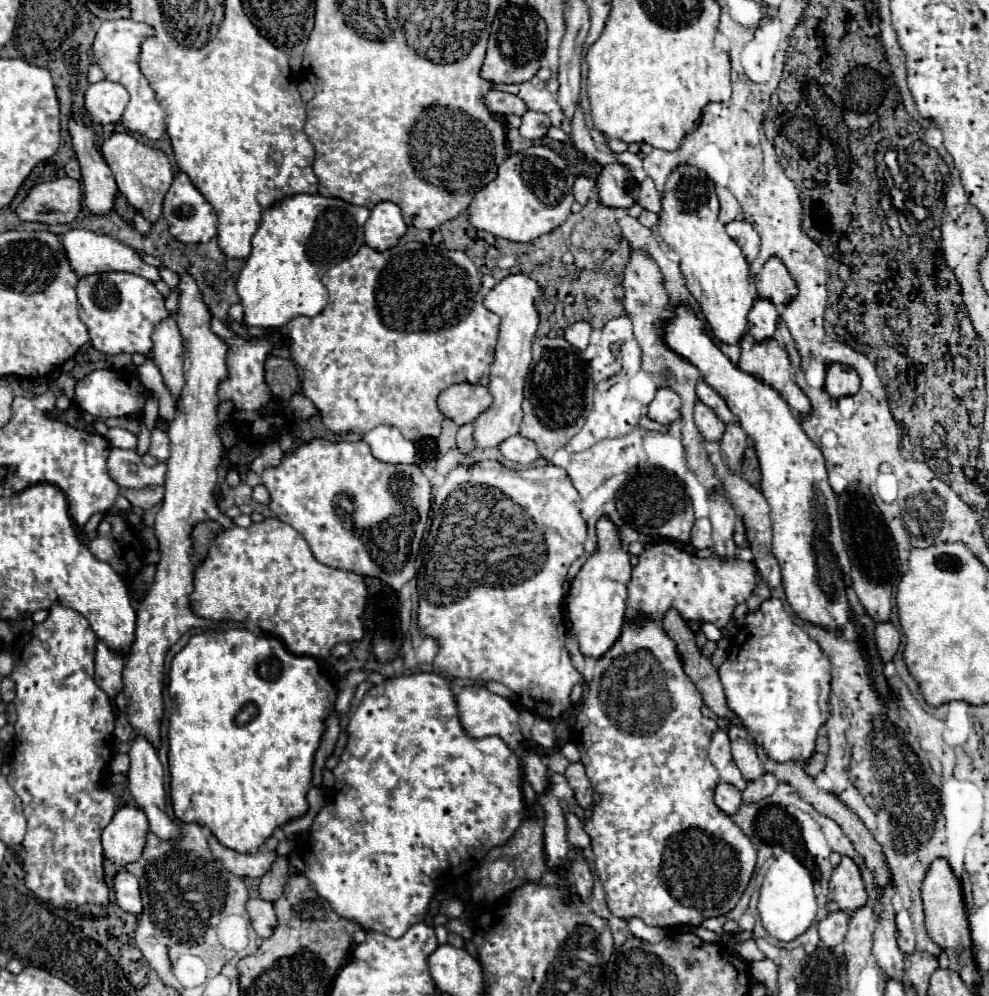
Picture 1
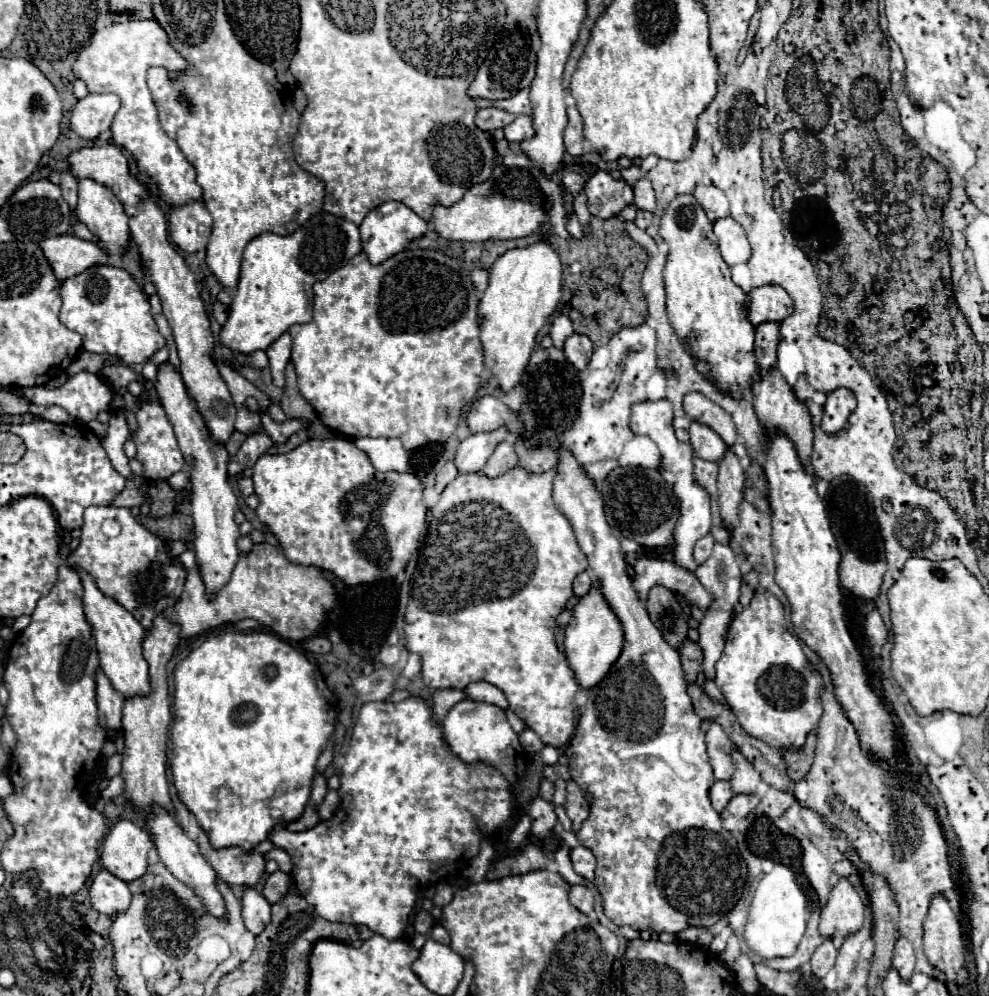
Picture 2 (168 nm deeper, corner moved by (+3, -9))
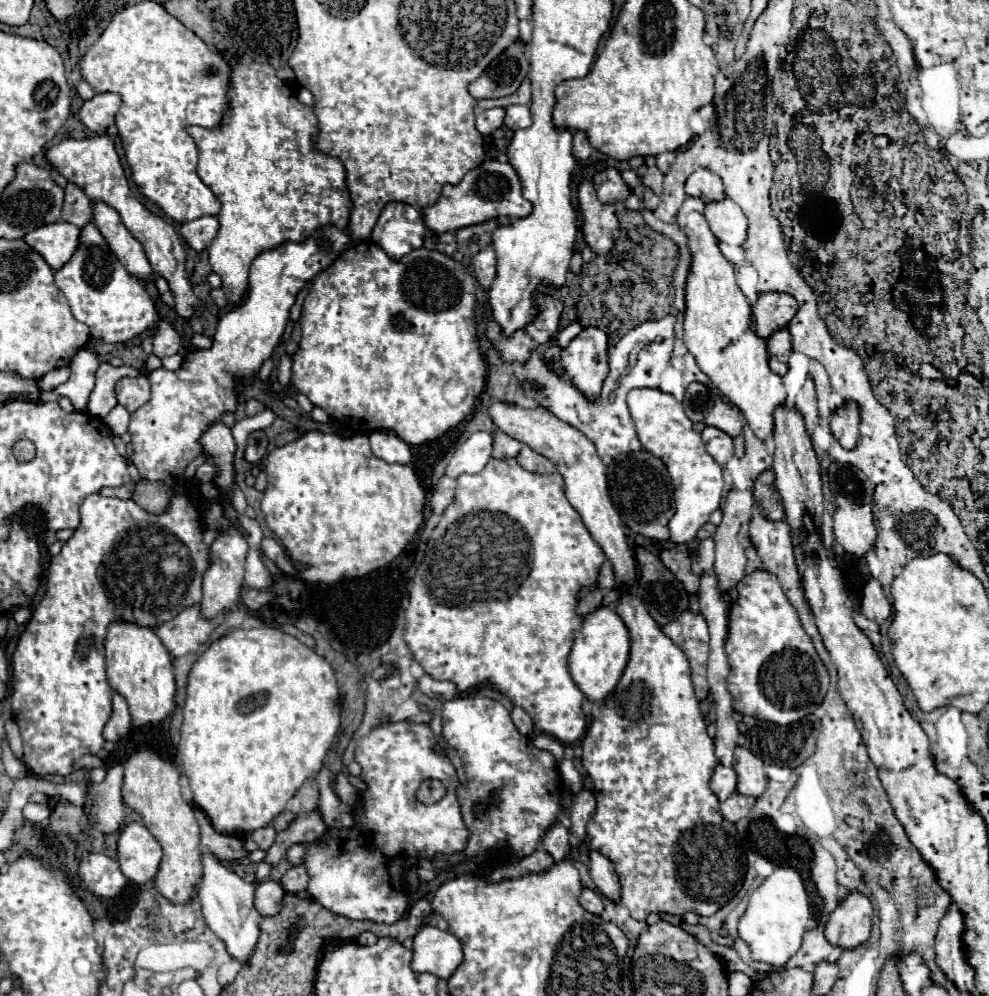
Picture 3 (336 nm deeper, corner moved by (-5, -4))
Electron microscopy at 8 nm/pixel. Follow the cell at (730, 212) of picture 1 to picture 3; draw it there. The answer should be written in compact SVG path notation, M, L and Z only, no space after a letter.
M696 169L688 179L686 179L686 193L690 197L698 197L704 203L724 199L724 185L718 175L714 175L708 169Z

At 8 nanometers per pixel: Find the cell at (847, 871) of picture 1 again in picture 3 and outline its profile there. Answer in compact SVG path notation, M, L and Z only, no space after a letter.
M854 891L830 913L824 935L830 945L836 945L840 949L856 949L868 941L870 931L872 905L864 895Z

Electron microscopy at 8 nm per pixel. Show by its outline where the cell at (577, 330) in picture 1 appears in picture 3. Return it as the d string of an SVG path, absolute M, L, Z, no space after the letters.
M586 327L582 329L568 347L562 349L560 355L560 363L564 373L572 379L572 383L576 385L576 389L590 401L594 401L600 395L602 383L608 377L608 337L604 331L600 331L598 327Z

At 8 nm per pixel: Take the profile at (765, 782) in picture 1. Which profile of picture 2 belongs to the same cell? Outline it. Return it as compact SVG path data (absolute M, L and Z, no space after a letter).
M738 794L730 800L728 808L722 812L722 816L736 816L736 818L744 818L746 814L750 814L756 806L760 804L760 796L758 794Z

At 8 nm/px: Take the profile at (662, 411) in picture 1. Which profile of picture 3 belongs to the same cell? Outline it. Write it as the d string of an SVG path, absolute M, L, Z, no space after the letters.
M632 389L626 403L642 447L664 461L672 479L676 513L668 523L670 539L674 543L688 543L708 521L710 513L720 507L724 487L722 467L708 455L700 433L694 431L692 421L686 417L682 403L674 399L674 395L662 393L660 389Z

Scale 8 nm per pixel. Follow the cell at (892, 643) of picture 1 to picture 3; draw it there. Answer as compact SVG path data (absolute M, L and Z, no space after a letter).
M870 577L868 583L866 583L864 589L862 589L860 611L862 611L868 619L876 621L878 625L882 625L882 623L888 619L888 615L890 615L890 603L888 603L886 595L882 593L880 583L878 583L874 577Z

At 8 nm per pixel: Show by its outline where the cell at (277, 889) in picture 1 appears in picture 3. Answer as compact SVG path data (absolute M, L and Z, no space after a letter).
M296 865L292 869L286 871L286 875L282 877L282 887L288 893L300 893L308 887L308 871L304 865Z

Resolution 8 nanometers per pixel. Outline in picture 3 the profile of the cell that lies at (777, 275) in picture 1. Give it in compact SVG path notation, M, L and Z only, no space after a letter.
M762 293L752 307L752 329L762 339L768 339L778 329L784 329L796 315L798 303L792 295Z

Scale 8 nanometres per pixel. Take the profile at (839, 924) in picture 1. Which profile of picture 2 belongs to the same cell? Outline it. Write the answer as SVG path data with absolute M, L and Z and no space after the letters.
M826 938L826 940L822 942L822 946L818 946L816 952L812 954L812 960L810 960L812 972L814 972L818 978L822 978L822 976L834 966L836 956L838 956L838 948L832 944L830 938Z

